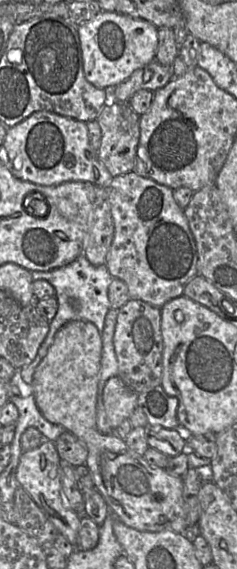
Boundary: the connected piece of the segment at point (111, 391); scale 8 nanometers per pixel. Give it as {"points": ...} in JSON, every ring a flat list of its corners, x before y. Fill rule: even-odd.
{"points":[[119,376,108,379,103,402,109,426,116,429,138,406,138,394,128,388]]}

